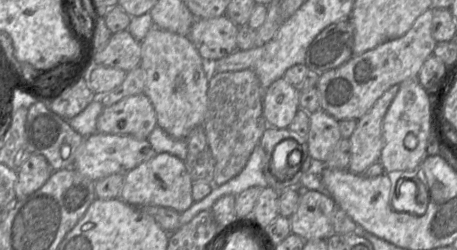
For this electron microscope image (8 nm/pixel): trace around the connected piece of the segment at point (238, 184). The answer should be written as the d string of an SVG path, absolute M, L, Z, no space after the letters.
M258 144L240 174L225 184L213 188L204 199L194 202L189 209L180 213L180 226L190 222L201 211L211 210L214 203L224 195L237 196L248 188L259 187L264 189L267 186L263 173L263 150Z

